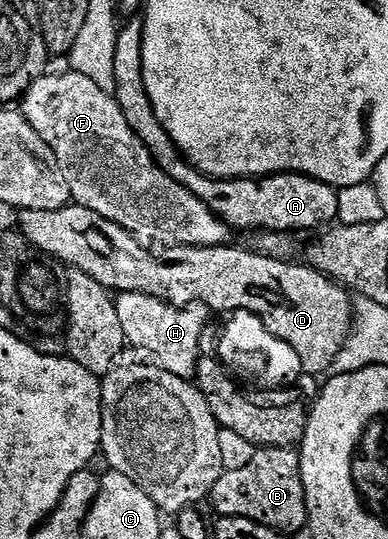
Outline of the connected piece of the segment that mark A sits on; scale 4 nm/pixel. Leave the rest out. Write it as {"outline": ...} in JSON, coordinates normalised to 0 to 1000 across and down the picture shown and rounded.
{"outline":[[[356,32],[332,33],[307,48],[299,69],[299,165],[291,180],[309,195],[309,210],[320,210],[340,247],[371,262],[402,306],[412,306],[412,314],[423,314],[443,336],[464,336],[464,343],[505,358],[505,365],[515,365],[515,373],[546,388],[554,403],[575,406],[606,430],[740,432],[809,429],[817,421],[848,423],[871,404],[876,373],[871,354],[835,336],[814,336],[750,317],[737,325],[670,325],[660,332],[559,332],[508,317],[482,299],[443,254],[433,254],[433,239],[412,232],[412,217],[402,217],[402,202],[392,202],[392,187],[371,158],[374,52],[374,41]]]}

